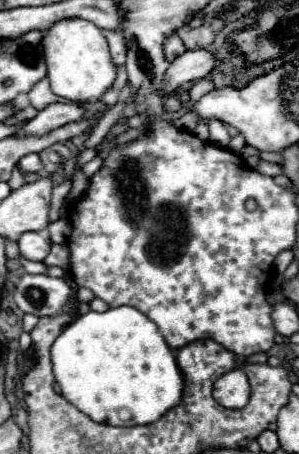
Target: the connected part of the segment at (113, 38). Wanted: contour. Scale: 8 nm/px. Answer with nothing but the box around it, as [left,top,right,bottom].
[103,30,125,66]

